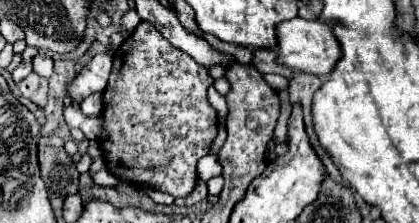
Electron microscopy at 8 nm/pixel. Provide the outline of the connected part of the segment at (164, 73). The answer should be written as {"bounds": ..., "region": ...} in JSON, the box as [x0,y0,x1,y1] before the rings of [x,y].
{"bounds":[100,21,218,197],"region":[[[142,21],[134,33],[116,49],[114,69],[110,73],[108,87],[104,89],[104,135],[100,137],[100,149],[106,169],[132,185],[142,185],[168,193],[172,197],[188,197],[198,181],[196,163],[210,151],[210,145],[218,129],[218,113],[206,99],[206,89],[214,79],[206,67],[198,65],[186,53],[174,49],[148,21]]]}

